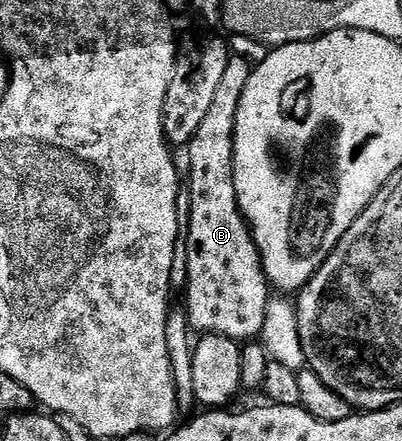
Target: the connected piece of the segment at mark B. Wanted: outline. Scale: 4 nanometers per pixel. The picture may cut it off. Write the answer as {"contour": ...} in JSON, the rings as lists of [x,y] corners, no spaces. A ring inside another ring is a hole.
{"contour":[[[229,56],[226,72],[222,74],[222,84],[217,88],[210,112],[199,125],[194,139],[186,146],[186,195],[190,199],[190,219],[186,226],[189,251],[189,277],[186,286],[188,323],[193,330],[201,329],[201,334],[217,333],[218,336],[229,337],[237,343],[248,343],[260,337],[266,323],[266,307],[270,296],[270,282],[264,273],[264,264],[252,238],[252,230],[248,227],[244,212],[240,210],[238,191],[234,187],[234,127],[238,103],[242,103],[242,91],[246,91],[246,83],[250,83],[253,68],[253,62],[247,61],[245,57]]]}

